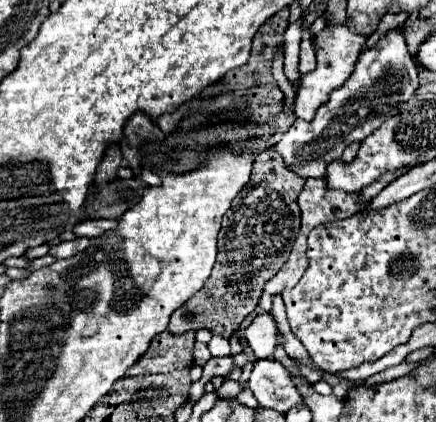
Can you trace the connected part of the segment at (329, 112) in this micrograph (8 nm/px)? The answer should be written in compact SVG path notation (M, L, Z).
M397 29L387 31L371 49L361 55L353 75L341 89L331 93L323 107L317 109L315 119L309 123L295 119L291 129L281 137L281 141L275 145L275 151L281 153L285 167L303 179L323 177L325 165L329 165L333 159L339 159L347 145L353 141L361 143L383 121L399 113L399 105L407 103L419 87L417 73L419 69L407 51L403 35Z

